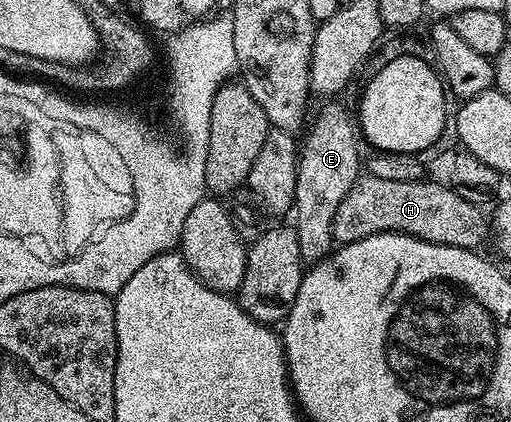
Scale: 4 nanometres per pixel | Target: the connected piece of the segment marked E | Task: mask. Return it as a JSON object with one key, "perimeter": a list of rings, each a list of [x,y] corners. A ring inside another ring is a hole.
{"perimeter":[[[329,101],[326,103],[329,104],[322,107],[305,143],[303,141],[297,165],[296,201],[293,210],[295,221],[293,221],[293,225],[299,237],[301,258],[309,263],[320,262],[326,255],[332,252],[335,245],[333,237],[335,213],[338,212],[343,198],[350,192],[351,185],[357,182],[361,175],[361,161],[359,165],[359,147],[357,145],[359,137],[354,120],[352,123],[347,117],[349,113],[342,102]]]}

